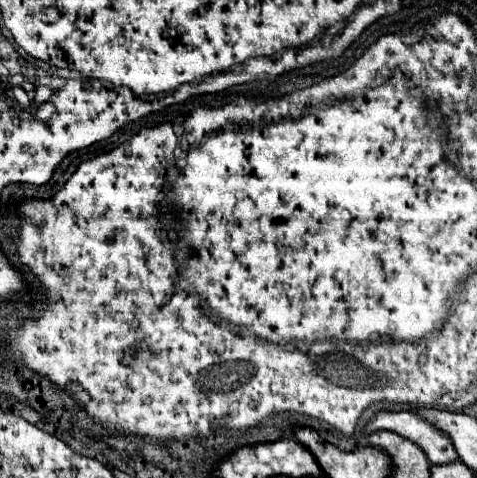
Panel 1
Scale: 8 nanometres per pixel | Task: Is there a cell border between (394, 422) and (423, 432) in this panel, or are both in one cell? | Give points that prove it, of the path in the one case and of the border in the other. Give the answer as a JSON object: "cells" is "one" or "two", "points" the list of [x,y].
{"cells":"one","points":[[408,426]]}

